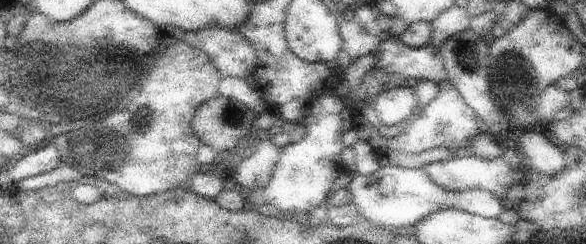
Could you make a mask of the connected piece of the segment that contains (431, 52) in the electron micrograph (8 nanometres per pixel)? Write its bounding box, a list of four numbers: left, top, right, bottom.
[369,34,446,83]

